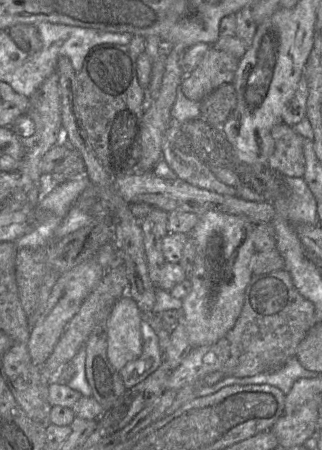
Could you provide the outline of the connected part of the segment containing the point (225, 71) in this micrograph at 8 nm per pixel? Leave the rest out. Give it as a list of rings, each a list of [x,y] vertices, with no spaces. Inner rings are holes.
[[[210,47],[196,68],[183,76],[179,90],[188,99],[200,103],[221,85],[232,83],[238,62],[231,54]]]

